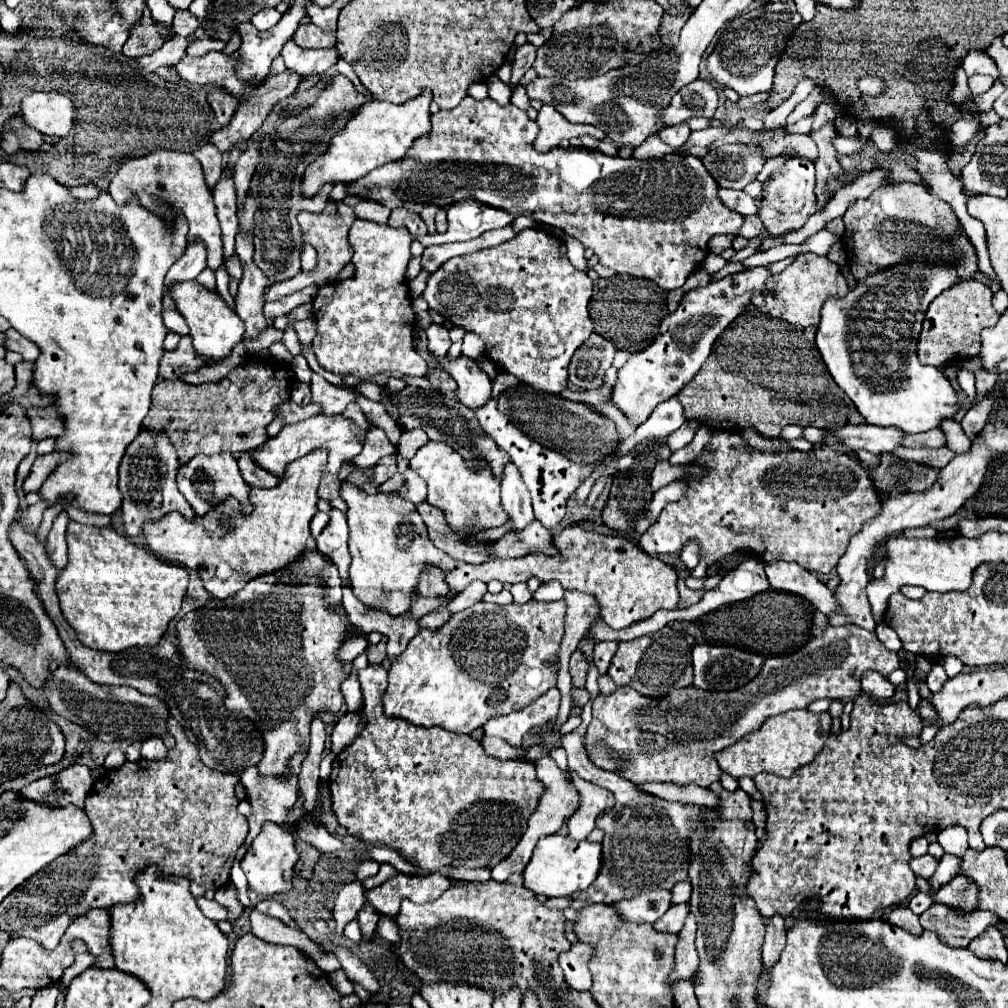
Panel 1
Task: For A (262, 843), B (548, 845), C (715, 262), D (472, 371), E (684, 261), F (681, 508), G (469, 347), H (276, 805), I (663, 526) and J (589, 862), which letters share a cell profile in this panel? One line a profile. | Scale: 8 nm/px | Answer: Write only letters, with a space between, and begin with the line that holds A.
A
B J
C
D
E
F I
G
H

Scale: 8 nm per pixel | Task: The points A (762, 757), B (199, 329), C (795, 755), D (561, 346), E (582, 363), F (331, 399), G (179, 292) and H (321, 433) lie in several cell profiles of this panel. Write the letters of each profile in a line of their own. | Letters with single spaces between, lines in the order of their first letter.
A C
B G
D
E
F
H

